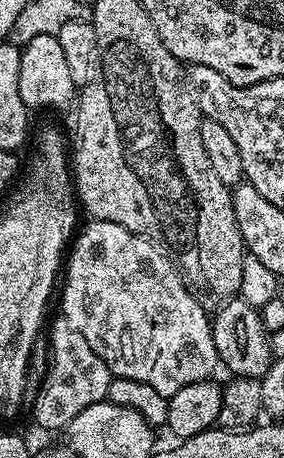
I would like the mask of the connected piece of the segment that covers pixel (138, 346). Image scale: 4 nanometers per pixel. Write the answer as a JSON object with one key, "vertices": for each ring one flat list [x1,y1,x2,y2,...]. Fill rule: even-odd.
{"vertices":[[96,220,88,224,90,226,81,226,79,233,72,239,67,265,63,270,65,291,61,294,60,313,69,321,71,328,80,332,83,340,95,348,113,378,151,384,155,392,166,396,179,392,185,385,212,379,213,369,218,369,219,359,211,318,185,286,176,265,148,238,132,234,119,224]]}

